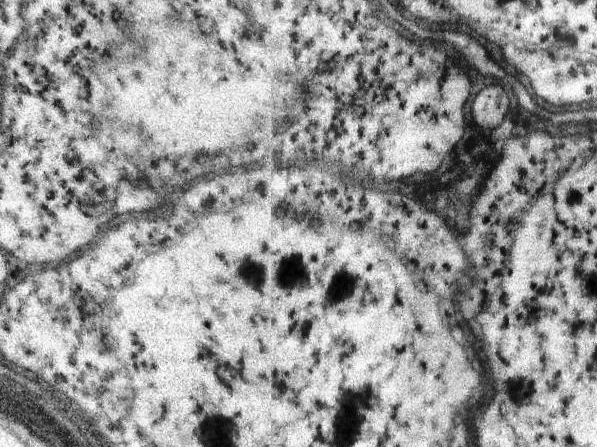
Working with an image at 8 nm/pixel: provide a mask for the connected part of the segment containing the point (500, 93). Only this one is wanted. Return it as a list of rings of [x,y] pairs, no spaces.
[[[490,85],[480,93],[474,109],[476,109],[478,125],[486,129],[496,129],[508,117],[510,95],[502,85]]]

